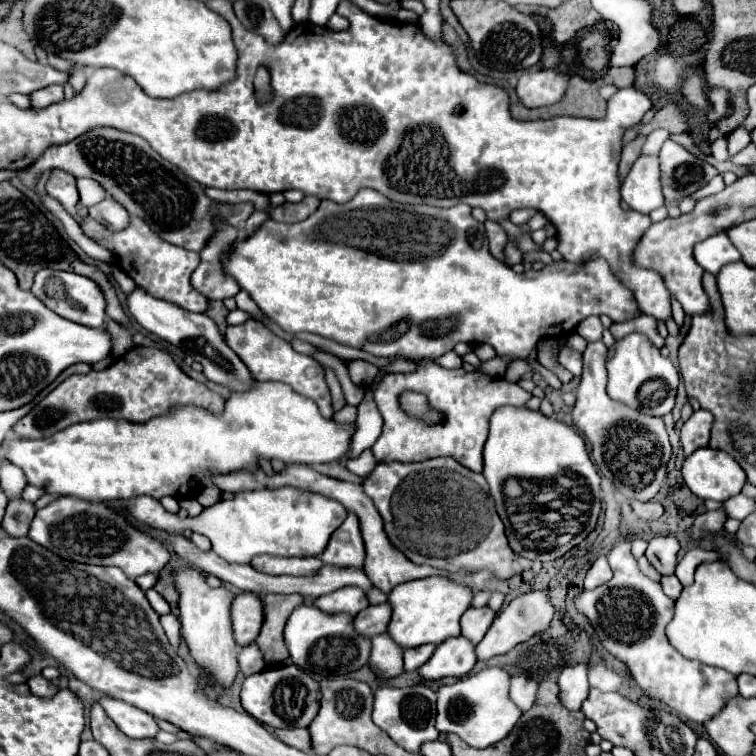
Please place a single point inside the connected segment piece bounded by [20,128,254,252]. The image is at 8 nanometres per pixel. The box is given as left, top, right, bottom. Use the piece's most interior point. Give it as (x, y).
(149, 187)

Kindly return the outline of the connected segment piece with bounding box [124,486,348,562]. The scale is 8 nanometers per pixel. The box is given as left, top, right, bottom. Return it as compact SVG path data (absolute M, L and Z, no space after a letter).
M282 486L276 490L250 490L236 492L232 500L220 500L214 506L204 508L198 516L180 518L166 512L156 498L136 496L124 502L130 516L138 522L158 528L170 534L192 530L204 534L212 542L212 550L228 562L250 562L260 554L276 556L320 556L324 546L336 528L346 520L346 508L340 502L330 500L324 494L298 490L294 486Z

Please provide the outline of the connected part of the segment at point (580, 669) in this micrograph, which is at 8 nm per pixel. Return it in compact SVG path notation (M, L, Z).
M586 664L566 666L558 678L558 684L560 684L560 702L568 710L580 710L590 690L586 678Z

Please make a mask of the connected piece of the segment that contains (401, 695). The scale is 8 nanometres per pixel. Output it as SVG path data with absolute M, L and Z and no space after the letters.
M416 684L410 688L380 686L374 692L374 712L372 712L374 724L380 726L384 732L388 732L394 738L394 742L404 746L408 752L420 754L420 746L424 742L438 740L440 732L434 726L434 718L436 718L436 692L424 684Z

